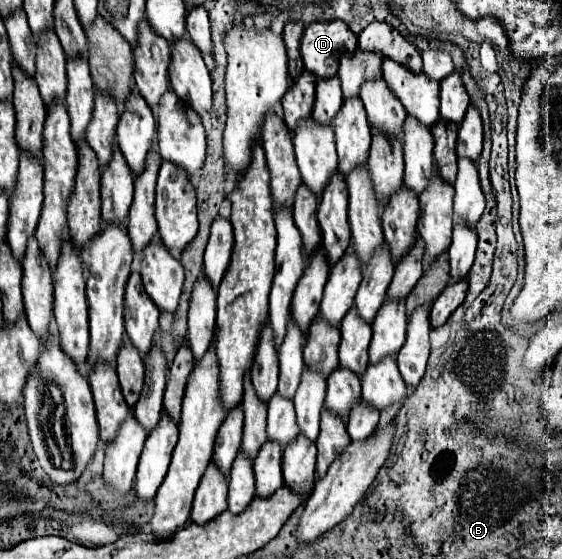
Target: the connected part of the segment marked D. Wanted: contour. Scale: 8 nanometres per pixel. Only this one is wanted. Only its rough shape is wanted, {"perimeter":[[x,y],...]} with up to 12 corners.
{"perimeter":[[343,21],[313,23],[301,39],[305,71],[335,77],[355,53]]}

